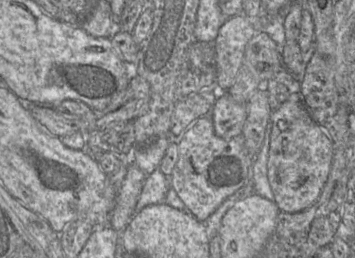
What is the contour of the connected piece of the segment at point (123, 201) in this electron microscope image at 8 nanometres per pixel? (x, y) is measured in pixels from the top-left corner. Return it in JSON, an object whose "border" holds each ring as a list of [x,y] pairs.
{"border":[[[129,161],[127,174],[117,192],[114,209],[110,216],[110,227],[116,232],[122,233],[135,215],[135,207],[146,176],[133,161]]]}

